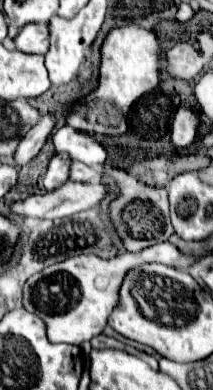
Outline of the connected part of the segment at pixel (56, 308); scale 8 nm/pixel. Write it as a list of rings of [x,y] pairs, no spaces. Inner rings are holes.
[[[161,242],[151,248],[145,248],[139,256],[135,254],[121,254],[111,260],[103,260],[93,254],[81,254],[73,258],[65,258],[63,262],[45,266],[41,272],[27,278],[23,284],[23,308],[31,314],[37,314],[47,328],[49,342],[63,342],[75,344],[91,340],[93,336],[101,334],[107,326],[107,318],[117,306],[119,286],[127,270],[143,264],[143,262],[161,262],[167,266],[187,270],[197,258],[181,254],[173,244]]]

